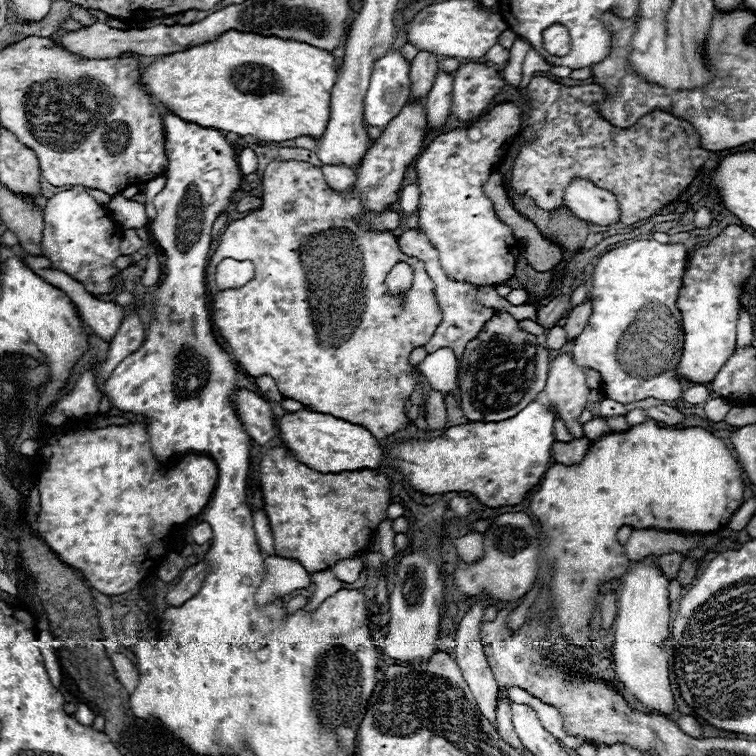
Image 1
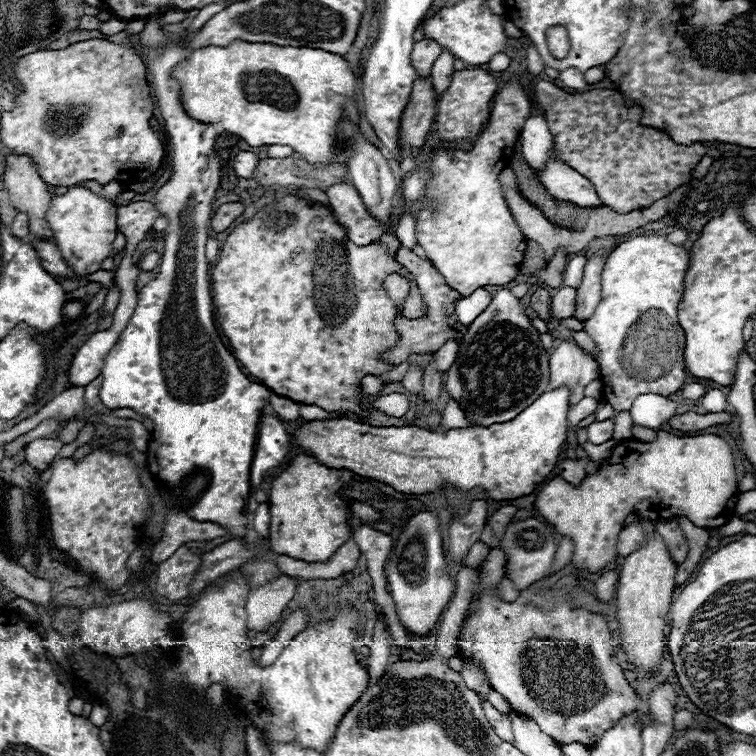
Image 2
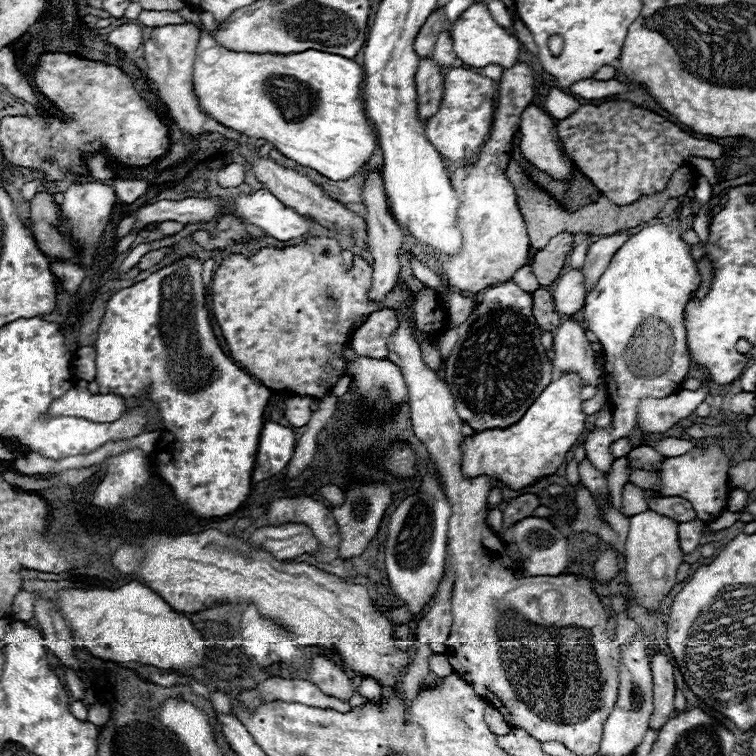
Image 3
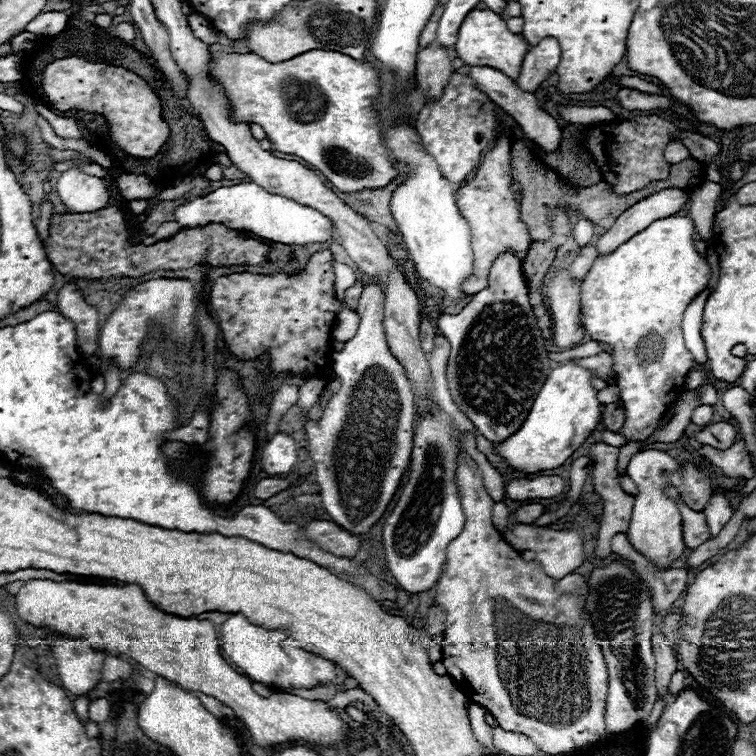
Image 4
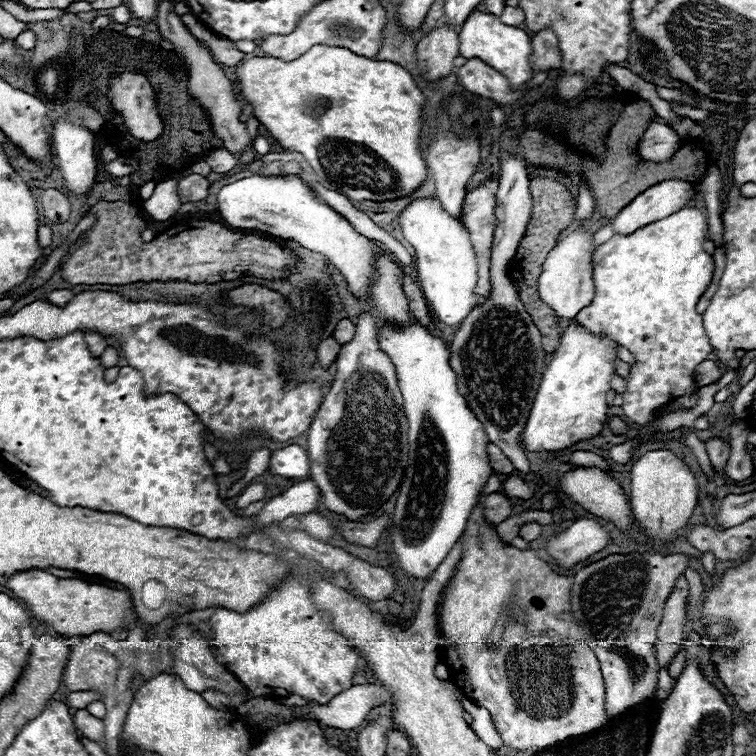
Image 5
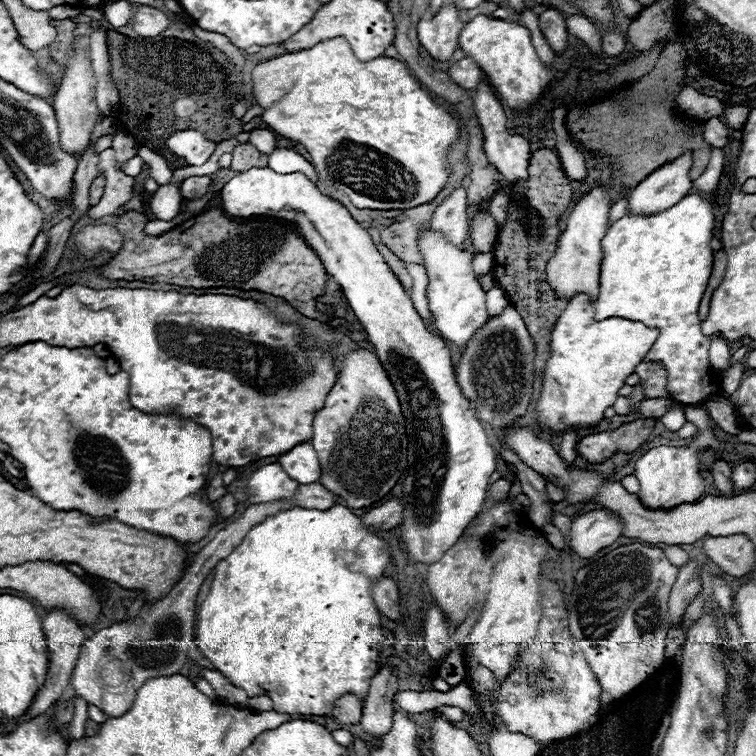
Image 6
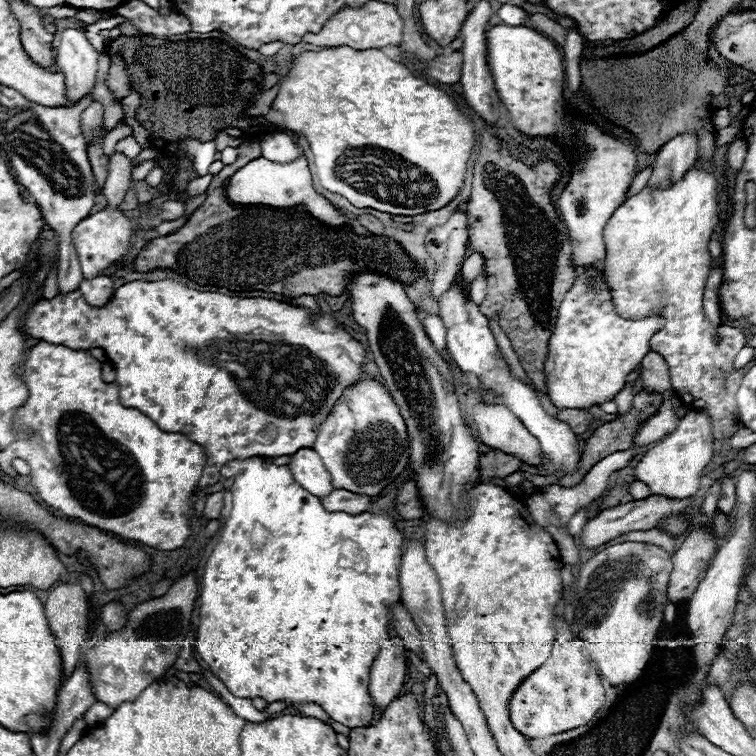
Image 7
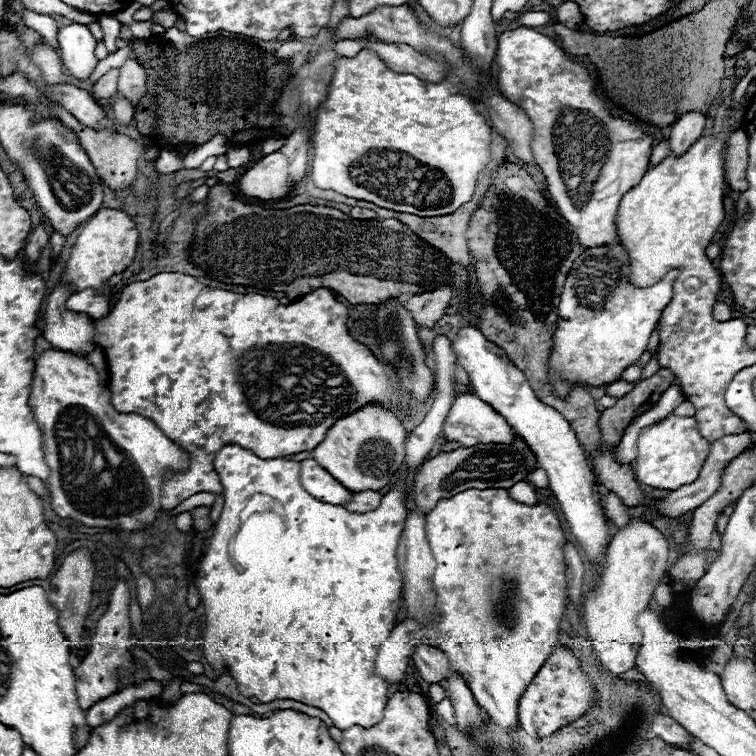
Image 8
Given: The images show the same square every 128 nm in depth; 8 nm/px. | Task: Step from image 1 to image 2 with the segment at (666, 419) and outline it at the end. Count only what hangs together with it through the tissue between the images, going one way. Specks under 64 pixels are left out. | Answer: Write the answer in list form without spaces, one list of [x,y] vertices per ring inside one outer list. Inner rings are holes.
[[[688,412],[688,414],[678,414],[672,420],[668,420],[668,424],[672,428],[682,430],[682,432],[698,432],[698,430],[704,430],[708,426],[724,424],[724,422],[730,422],[730,414],[716,412],[716,414],[704,414],[704,416],[700,416],[700,414]]]

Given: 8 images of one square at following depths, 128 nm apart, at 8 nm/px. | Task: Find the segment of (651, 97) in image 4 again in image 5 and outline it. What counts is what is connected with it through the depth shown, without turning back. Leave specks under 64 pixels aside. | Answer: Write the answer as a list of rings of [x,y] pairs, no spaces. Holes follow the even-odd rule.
[[[670,104],[670,106],[672,106],[672,110],[674,110],[676,114],[688,116],[688,118],[692,118],[692,120],[696,120],[696,122],[702,122],[702,120],[706,120],[706,118],[708,118],[708,114],[706,114],[704,110],[692,110],[692,108],[678,106],[678,104]]]

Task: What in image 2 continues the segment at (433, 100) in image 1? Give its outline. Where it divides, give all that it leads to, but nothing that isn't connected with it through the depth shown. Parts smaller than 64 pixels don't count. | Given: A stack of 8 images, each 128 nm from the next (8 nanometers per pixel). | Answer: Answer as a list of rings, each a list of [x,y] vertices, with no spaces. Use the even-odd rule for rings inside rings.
[[[442,50],[440,56],[438,56],[438,60],[432,66],[430,78],[432,78],[432,84],[434,84],[436,92],[438,92],[438,96],[442,96],[444,90],[448,88],[448,84],[452,82],[452,72],[454,72],[452,64],[454,64],[454,60],[456,58],[448,50]]]

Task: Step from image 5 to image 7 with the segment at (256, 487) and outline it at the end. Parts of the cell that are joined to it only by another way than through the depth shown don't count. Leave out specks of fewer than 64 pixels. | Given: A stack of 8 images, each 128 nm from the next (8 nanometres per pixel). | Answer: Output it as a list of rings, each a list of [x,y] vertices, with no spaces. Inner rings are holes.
[[[216,492],[216,494],[210,494],[210,496],[208,496],[206,506],[204,506],[204,516],[206,516],[208,520],[220,516],[220,510],[222,510],[222,504],[224,504],[222,498],[224,498],[222,492]]]

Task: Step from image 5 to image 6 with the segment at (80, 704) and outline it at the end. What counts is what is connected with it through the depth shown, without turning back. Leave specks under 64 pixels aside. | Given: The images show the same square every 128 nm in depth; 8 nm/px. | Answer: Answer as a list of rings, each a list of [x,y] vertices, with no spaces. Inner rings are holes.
[[[78,696],[78,698],[76,698],[76,712],[74,712],[74,718],[72,718],[70,728],[68,728],[68,738],[70,738],[70,740],[84,738],[84,726],[86,726],[86,720],[88,720],[86,708],[88,708],[88,702]]]

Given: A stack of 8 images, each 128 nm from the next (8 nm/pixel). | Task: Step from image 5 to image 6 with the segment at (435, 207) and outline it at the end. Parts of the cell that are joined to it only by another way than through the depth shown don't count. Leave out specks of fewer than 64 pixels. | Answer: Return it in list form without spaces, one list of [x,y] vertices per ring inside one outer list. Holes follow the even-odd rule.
[[[426,230],[420,236],[420,250],[424,254],[426,274],[428,274],[428,302],[436,318],[434,326],[446,342],[452,342],[456,348],[464,348],[468,340],[488,322],[488,312],[484,306],[484,290],[474,278],[472,254],[452,244],[446,244],[440,234]]]

